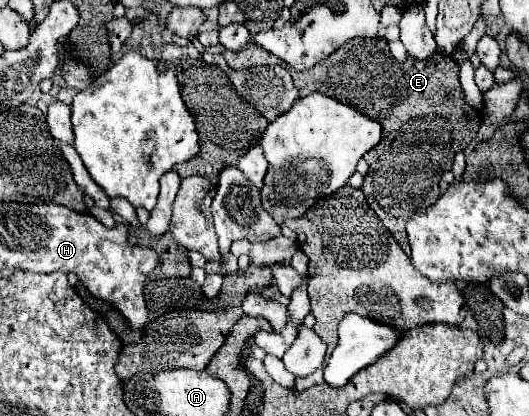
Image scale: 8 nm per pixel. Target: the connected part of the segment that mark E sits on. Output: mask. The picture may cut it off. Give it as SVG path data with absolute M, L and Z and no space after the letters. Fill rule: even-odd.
M382 39L348 41L348 45L340 47L340 53L328 55L320 61L320 65L314 65L308 71L290 69L300 97L318 91L338 101L344 101L350 95L354 99L370 99L362 103L358 101L356 109L380 121L384 127L384 137L364 155L370 163L370 171L364 177L362 191L368 205L376 211L384 227L394 235L404 251L408 251L404 223L412 217L412 213L426 209L426 199L412 199L410 183L422 183L422 187L436 189L430 199L434 203L440 195L438 183L442 173L450 169L454 155L470 145L482 123L482 115L466 103L462 89L448 89L446 93L446 69L450 69L450 57L440 53L434 53L422 61L412 57L406 57L406 61L396 61L388 53L388 47L382 45ZM418 173L422 173L420 181L414 179Z

